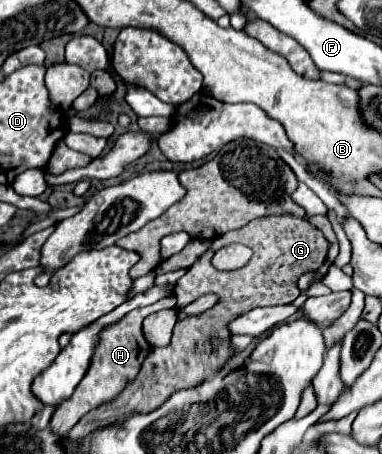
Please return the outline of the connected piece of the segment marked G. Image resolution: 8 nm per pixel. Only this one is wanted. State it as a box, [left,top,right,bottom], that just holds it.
[67,215,329,437]

